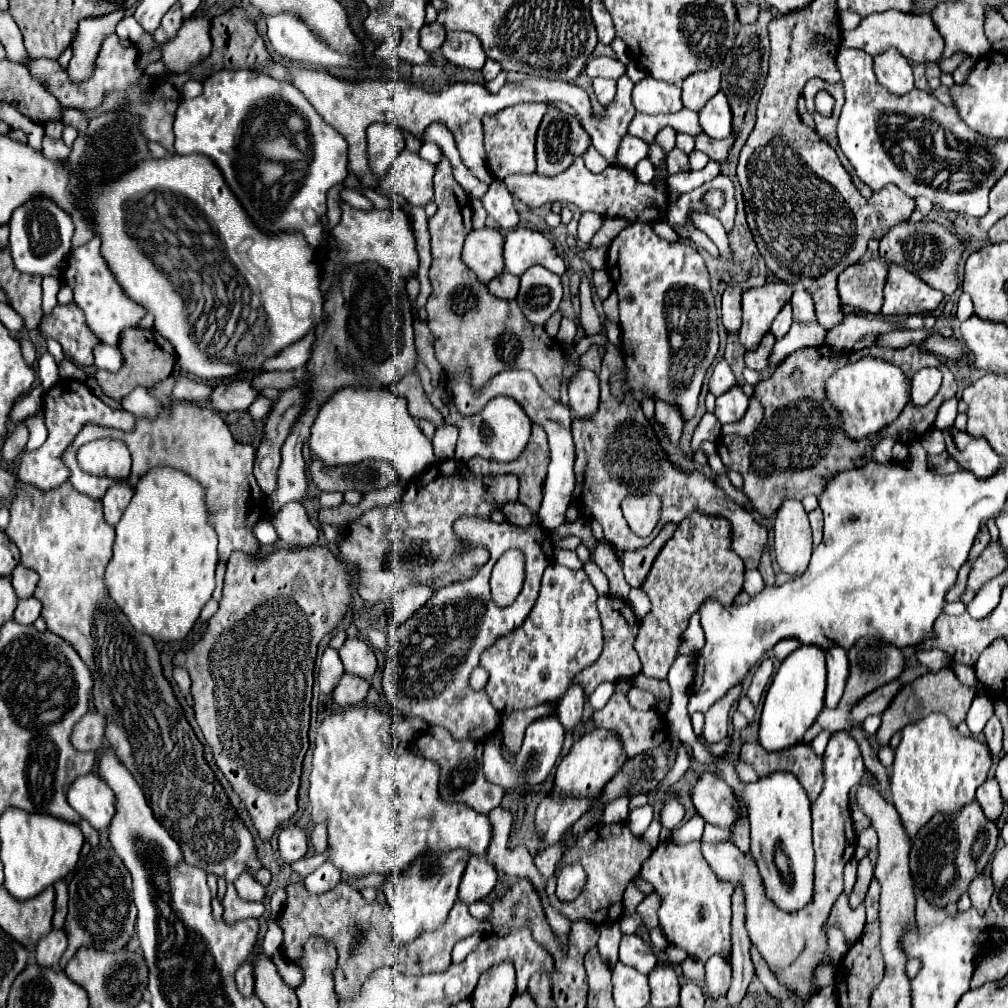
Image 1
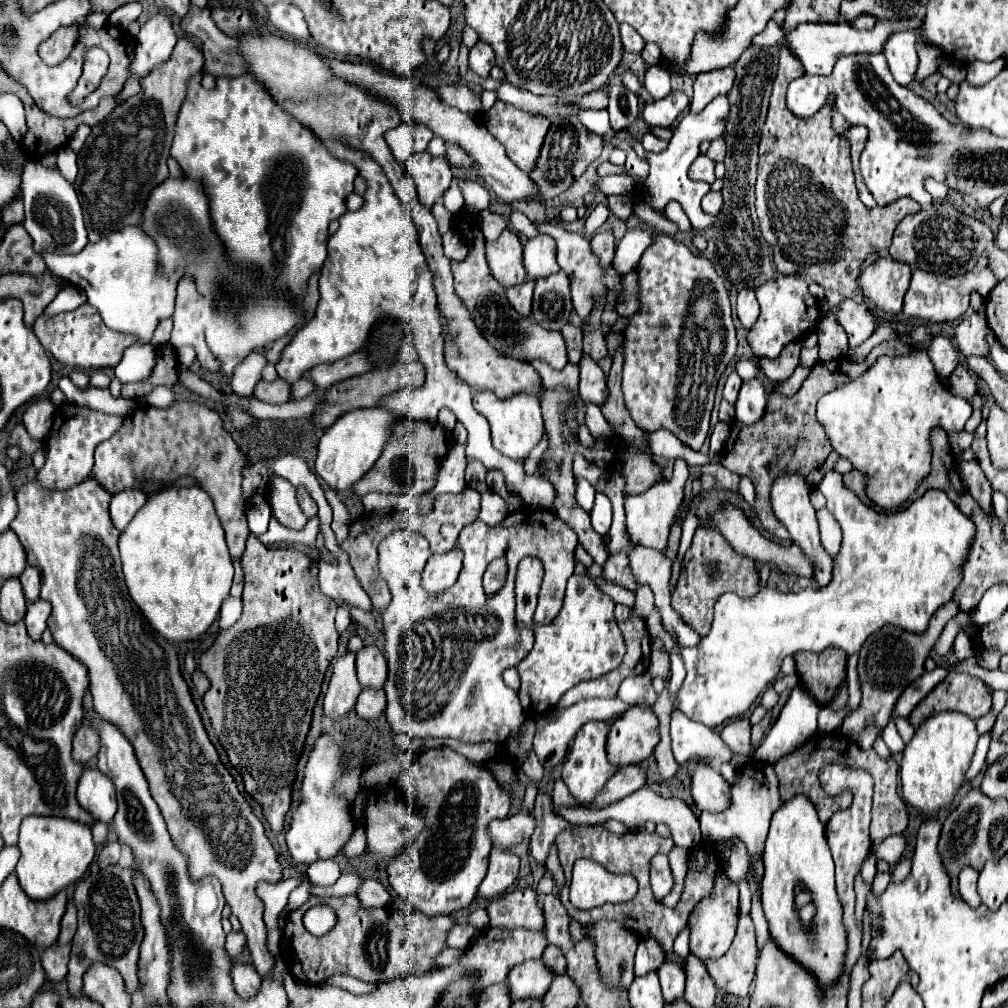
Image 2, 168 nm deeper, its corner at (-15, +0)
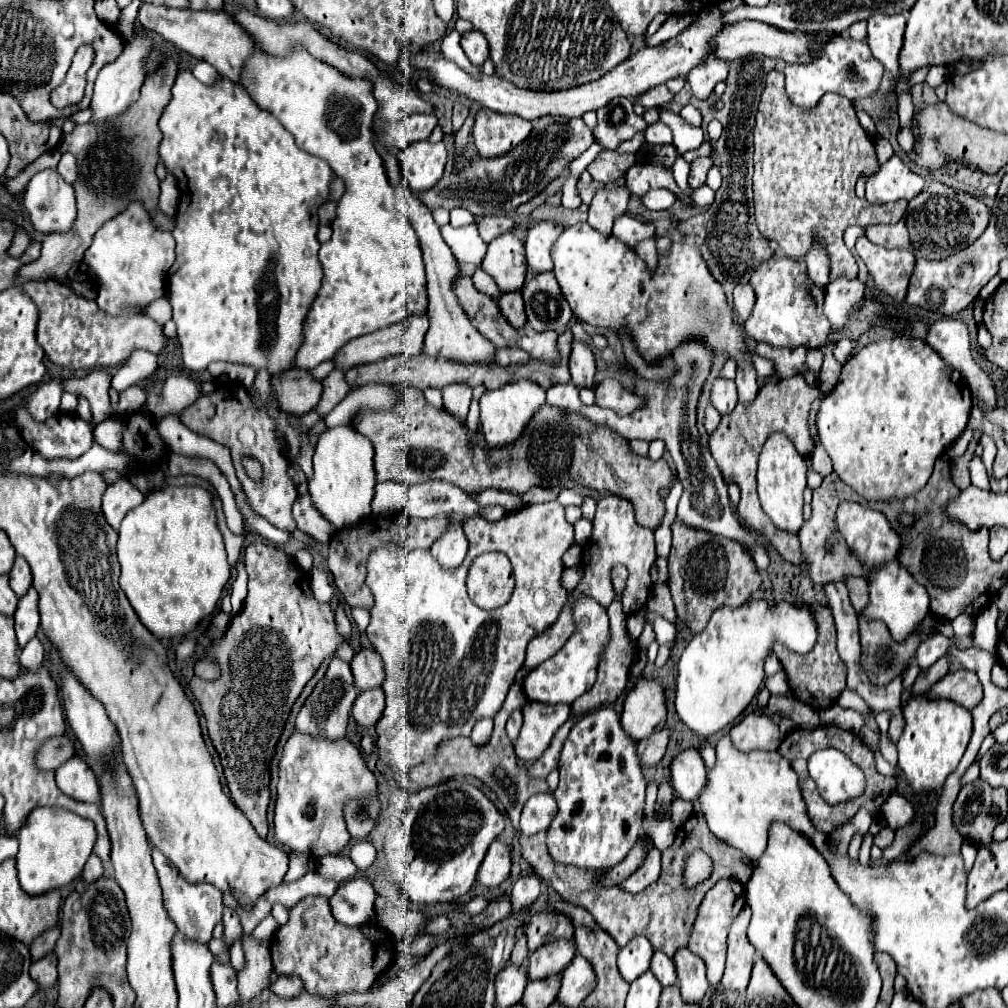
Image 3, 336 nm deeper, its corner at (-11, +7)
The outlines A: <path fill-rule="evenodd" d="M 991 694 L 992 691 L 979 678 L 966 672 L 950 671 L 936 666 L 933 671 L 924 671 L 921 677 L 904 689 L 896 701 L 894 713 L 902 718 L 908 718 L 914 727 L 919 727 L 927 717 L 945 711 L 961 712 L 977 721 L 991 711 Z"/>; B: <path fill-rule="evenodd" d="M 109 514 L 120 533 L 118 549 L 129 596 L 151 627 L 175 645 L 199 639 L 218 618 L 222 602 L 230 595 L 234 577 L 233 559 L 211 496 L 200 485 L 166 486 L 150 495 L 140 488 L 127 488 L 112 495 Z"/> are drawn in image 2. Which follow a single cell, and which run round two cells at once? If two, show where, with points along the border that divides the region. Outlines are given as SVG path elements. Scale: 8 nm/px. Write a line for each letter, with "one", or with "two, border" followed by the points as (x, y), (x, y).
A: two, border (949, 670), (941, 681), (912, 709), (908, 717)
B: two, border (148, 495), (145, 503), (120, 533)

